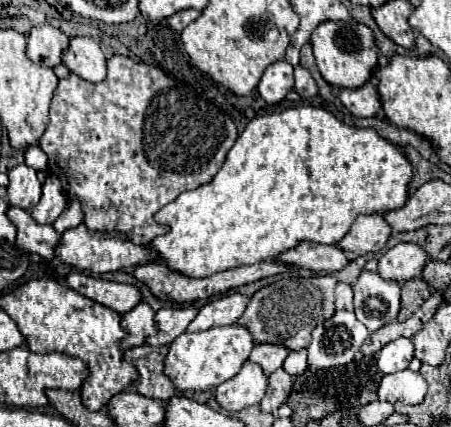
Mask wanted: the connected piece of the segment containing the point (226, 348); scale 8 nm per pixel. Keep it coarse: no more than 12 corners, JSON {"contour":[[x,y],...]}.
{"contour":[[239,323],[183,333],[165,375],[209,391],[239,373],[255,341]]}

